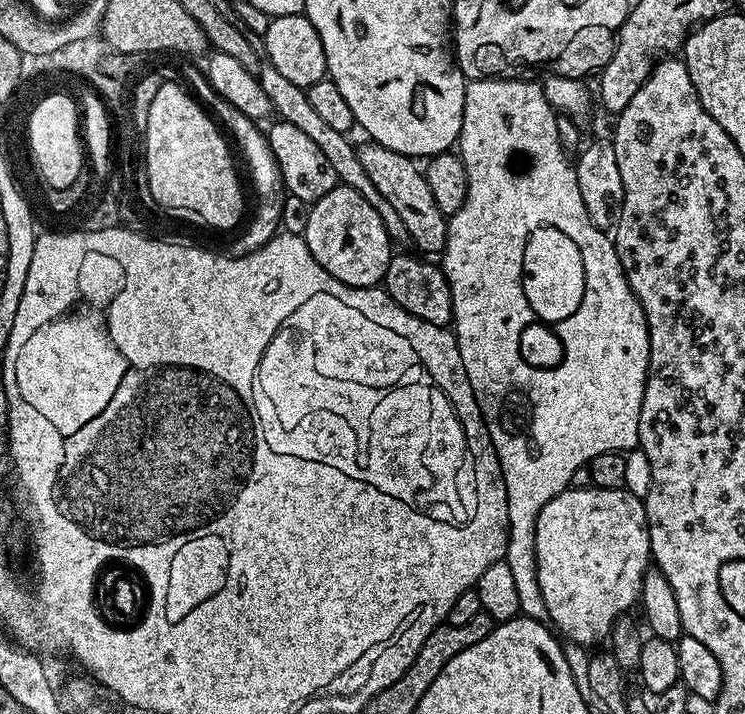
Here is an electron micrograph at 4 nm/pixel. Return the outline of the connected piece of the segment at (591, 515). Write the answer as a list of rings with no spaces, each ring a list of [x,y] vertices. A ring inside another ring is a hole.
[[[569,487],[562,494],[550,498],[550,502],[546,502],[546,506],[542,506],[542,514],[538,514],[538,526],[534,534],[534,550],[536,551],[536,561],[538,562],[539,589],[542,590],[542,600],[546,602],[548,620],[565,641],[581,646],[593,646],[592,644],[598,643],[599,640],[607,641],[612,635],[612,627],[616,619],[632,610],[628,608],[633,607],[635,609],[637,607],[640,591],[642,590],[642,578],[645,572],[648,571],[652,560],[652,547],[650,546],[648,519],[646,518],[643,499],[639,495],[636,497],[634,493],[628,491],[627,487],[615,488],[614,490],[593,487]]]

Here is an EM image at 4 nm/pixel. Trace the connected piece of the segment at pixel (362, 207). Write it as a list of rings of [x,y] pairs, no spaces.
[[[343,186],[330,190],[330,194],[326,194],[309,207],[303,237],[306,246],[310,246],[310,254],[314,254],[317,262],[338,282],[349,284],[352,288],[371,288],[379,285],[386,274],[386,266],[394,255],[394,243],[388,237],[386,227],[382,226],[377,211],[362,198],[362,194],[358,194],[358,190]]]

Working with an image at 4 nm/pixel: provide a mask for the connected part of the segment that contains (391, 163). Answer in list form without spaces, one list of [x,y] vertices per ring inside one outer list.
[[[367,142],[368,144],[360,144],[356,149],[356,157],[358,162],[362,162],[362,170],[366,170],[366,174],[370,178],[370,182],[374,182],[374,186],[378,186],[378,191],[390,202],[391,208],[395,209],[395,213],[402,218],[402,223],[408,231],[408,239],[412,244],[416,243],[421,248],[419,251],[424,254],[432,254],[428,252],[443,253],[444,243],[448,237],[448,217],[442,214],[442,210],[438,210],[438,206],[434,202],[434,194],[430,194],[430,186],[425,178],[421,165],[413,157],[406,154],[398,154],[398,150],[390,150],[386,146],[375,142]]]

